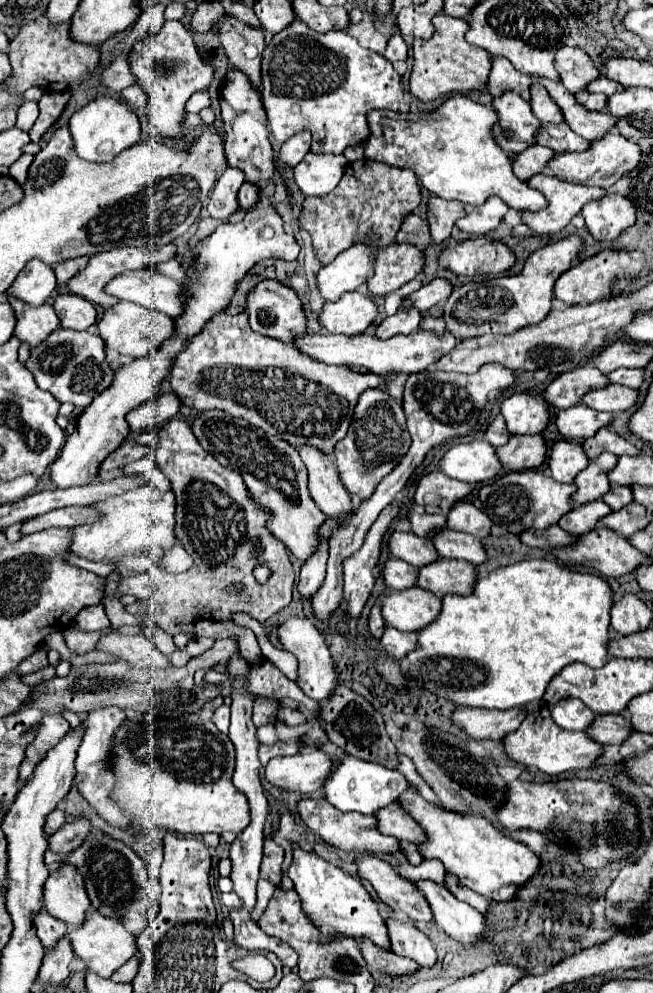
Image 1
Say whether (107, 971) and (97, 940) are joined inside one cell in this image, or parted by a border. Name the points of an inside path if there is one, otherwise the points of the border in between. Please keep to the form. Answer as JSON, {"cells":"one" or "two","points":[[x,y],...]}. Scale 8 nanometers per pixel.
{"cells":"one","points":[[102,955]]}

